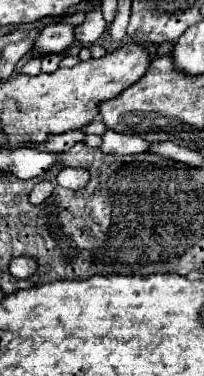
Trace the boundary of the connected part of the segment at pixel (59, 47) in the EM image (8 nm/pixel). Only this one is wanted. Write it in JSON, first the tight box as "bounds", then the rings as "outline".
{"bounds":[34,23,76,55],"outline":[[[54,23],[54,25],[46,25],[40,35],[34,41],[34,49],[38,51],[38,55],[44,53],[60,53],[64,49],[68,49],[74,43],[74,31],[76,25],[68,25],[68,23]]]}

